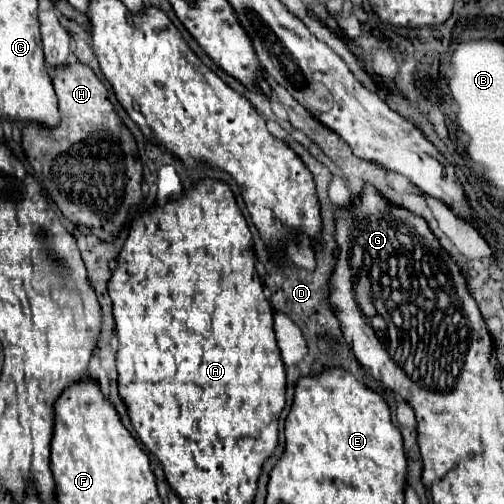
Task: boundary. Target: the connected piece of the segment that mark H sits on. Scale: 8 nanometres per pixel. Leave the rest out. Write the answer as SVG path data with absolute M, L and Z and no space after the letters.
M79 61L65 65L51 73L57 97L59 97L59 111L61 111L61 125L57 129L41 129L35 123L25 123L23 127L23 149L27 159L43 183L63 217L73 223L85 235L95 235L97 239L111 243L121 229L127 225L127 217L133 205L143 203L143 165L137 153L135 139L131 131L121 123L117 117L107 87L99 81L99 77Z

